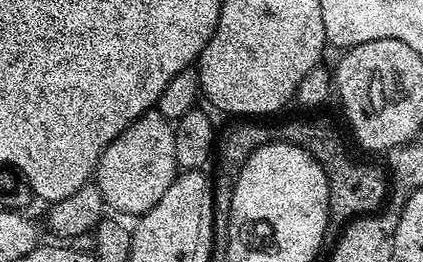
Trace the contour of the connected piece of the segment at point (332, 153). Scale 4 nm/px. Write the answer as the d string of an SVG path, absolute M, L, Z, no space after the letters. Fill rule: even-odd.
M297 118L297 145L303 150L307 150L315 158L315 162L319 162L319 166L323 166L323 174L327 174L329 179L330 226L325 231L326 241L336 241L343 231L342 226L376 213L373 211L381 203L386 203L387 176L385 184L384 174L375 165L364 164L363 161L356 160L349 153L344 138L333 129L331 121Z

